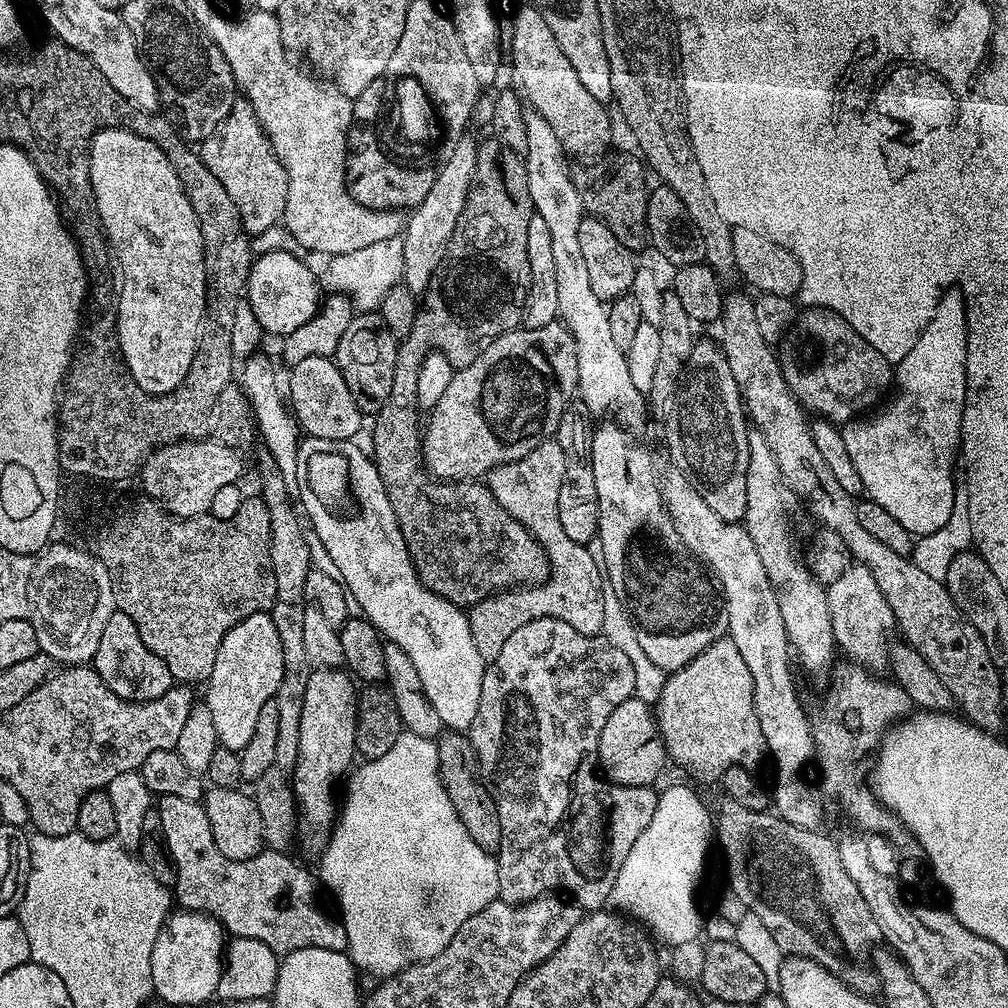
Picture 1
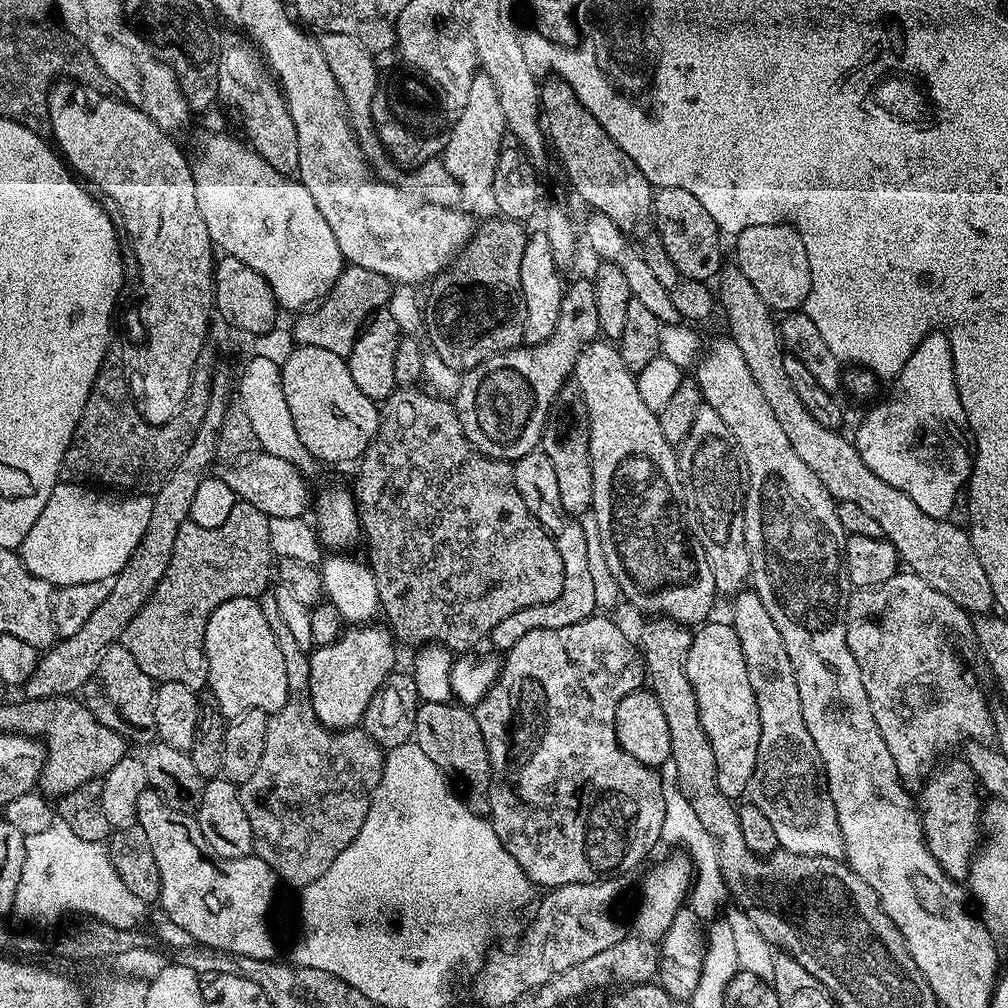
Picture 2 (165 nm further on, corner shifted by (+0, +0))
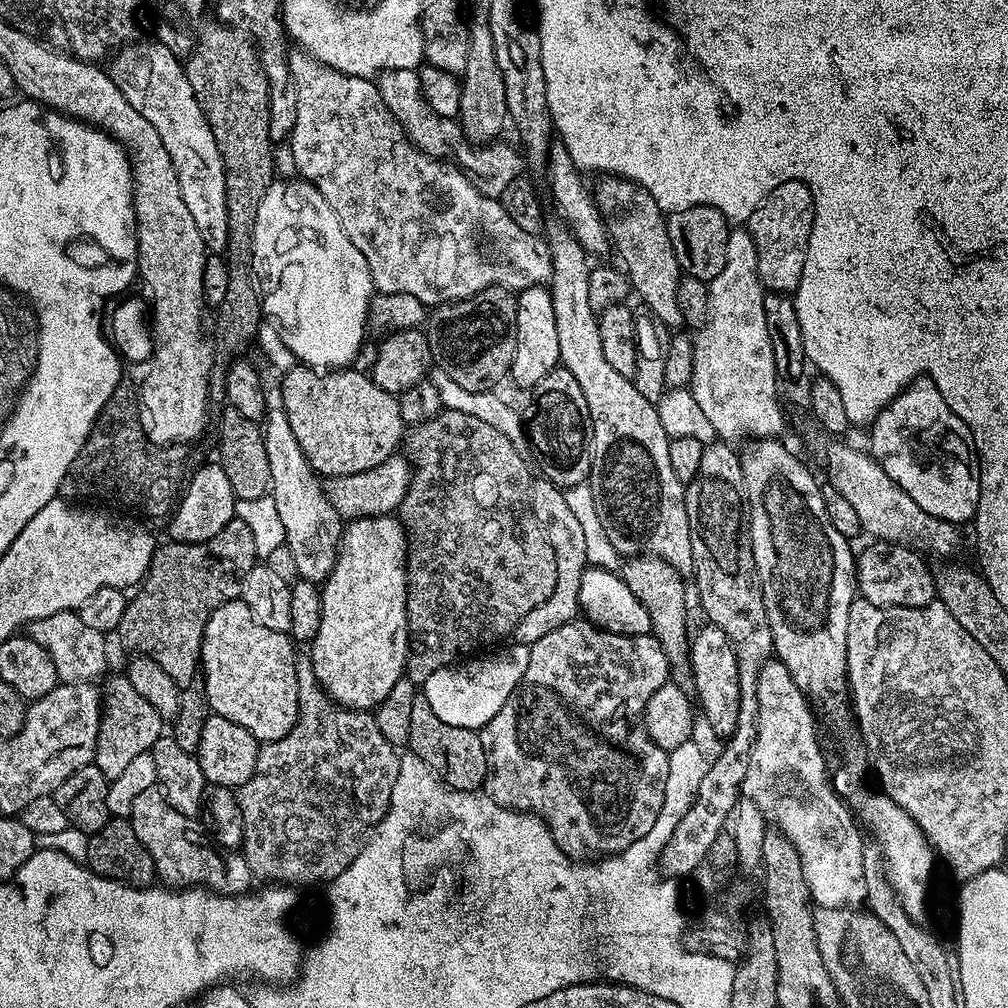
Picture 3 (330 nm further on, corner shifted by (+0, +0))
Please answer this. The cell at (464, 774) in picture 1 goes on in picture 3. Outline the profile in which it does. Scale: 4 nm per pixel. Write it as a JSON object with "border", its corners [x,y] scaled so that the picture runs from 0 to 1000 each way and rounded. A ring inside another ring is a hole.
{"border":[[[419,688],[411,692],[410,705],[407,707],[407,732],[404,741],[415,752],[419,752],[419,756],[423,756],[423,760],[427,760],[430,767],[450,786],[471,786],[479,779],[484,761],[482,760],[482,744],[478,744],[478,732],[475,725],[471,722],[459,722],[448,720],[446,716],[438,716],[438,712],[431,708],[427,696],[423,696]]]}

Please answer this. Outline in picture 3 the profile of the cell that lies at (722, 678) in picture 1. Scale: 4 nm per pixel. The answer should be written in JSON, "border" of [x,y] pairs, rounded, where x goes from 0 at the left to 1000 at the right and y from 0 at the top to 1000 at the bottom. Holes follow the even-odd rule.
{"border":[[[699,618],[697,622],[698,624],[691,631],[689,628],[685,637],[688,690],[692,695],[697,713],[698,710],[702,713],[703,720],[714,729],[714,732],[721,732],[732,720],[732,696],[734,695],[732,653],[728,649],[728,641],[724,633],[720,633],[720,629],[712,625],[712,621]]]}

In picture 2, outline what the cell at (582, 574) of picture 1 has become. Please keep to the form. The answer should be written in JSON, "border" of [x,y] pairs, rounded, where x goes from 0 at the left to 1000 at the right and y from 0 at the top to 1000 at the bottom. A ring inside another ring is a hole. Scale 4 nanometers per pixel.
{"border":[[[533,446],[511,457],[510,478],[514,482],[514,490],[518,490],[518,498],[522,498],[526,510],[530,510],[534,519],[548,531],[548,537],[552,539],[558,550],[560,584],[554,593],[550,593],[550,597],[526,601],[522,605],[514,605],[506,609],[506,613],[498,613],[498,617],[490,621],[486,632],[486,639],[497,645],[508,643],[510,637],[526,629],[526,625],[569,621],[569,617],[577,617],[582,611],[588,610],[593,603],[589,593],[589,572],[585,569],[581,551],[581,530],[577,530],[574,515],[558,506],[558,494],[554,494],[554,477],[546,454],[542,454],[539,446]]]}

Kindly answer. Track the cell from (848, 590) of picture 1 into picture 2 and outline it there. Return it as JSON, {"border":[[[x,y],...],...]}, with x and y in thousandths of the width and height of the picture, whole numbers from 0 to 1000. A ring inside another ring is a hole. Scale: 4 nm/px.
{"border":[[[900,565],[890,566],[889,570],[883,572],[879,577],[875,577],[871,581],[867,581],[866,583],[851,583],[848,584],[841,592],[841,620],[839,621],[839,633],[841,634],[841,640],[843,641],[843,649],[847,649],[847,657],[851,657],[851,665],[855,665],[855,681],[859,681],[859,689],[863,692],[863,704],[867,704],[867,716],[871,716],[871,724],[875,724],[875,732],[879,732],[879,741],[883,743],[883,748],[887,748],[887,760],[891,760],[891,768],[893,769],[893,773],[898,776],[904,776],[904,774],[909,774],[908,776],[913,776],[918,773],[926,765],[927,759],[936,751],[938,748],[936,746],[940,746],[943,742],[951,743],[953,739],[957,736],[976,736],[981,733],[985,729],[986,723],[984,720],[984,708],[985,703],[983,701],[980,702],[980,694],[976,691],[976,687],[974,684],[968,680],[968,675],[963,671],[962,668],[956,667],[956,659],[954,656],[948,652],[948,643],[944,640],[944,631],[960,631],[964,626],[964,617],[965,612],[961,610],[961,608],[956,606],[954,601],[950,601],[950,597],[946,597],[942,593],[938,593],[938,589],[935,589],[934,587],[929,587],[927,585],[927,581],[923,581],[923,577],[919,577],[915,573],[911,573],[907,568],[902,567]]]}

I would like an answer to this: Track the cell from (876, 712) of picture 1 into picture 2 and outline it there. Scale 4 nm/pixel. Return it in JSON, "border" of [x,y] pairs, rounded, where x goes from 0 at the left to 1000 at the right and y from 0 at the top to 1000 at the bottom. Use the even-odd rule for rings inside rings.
{"border":[[[956,753],[939,754],[930,757],[924,769],[912,779],[911,805],[923,847],[927,847],[942,872],[956,875],[964,860],[964,850],[974,833],[974,786],[966,764],[962,764]]]}

